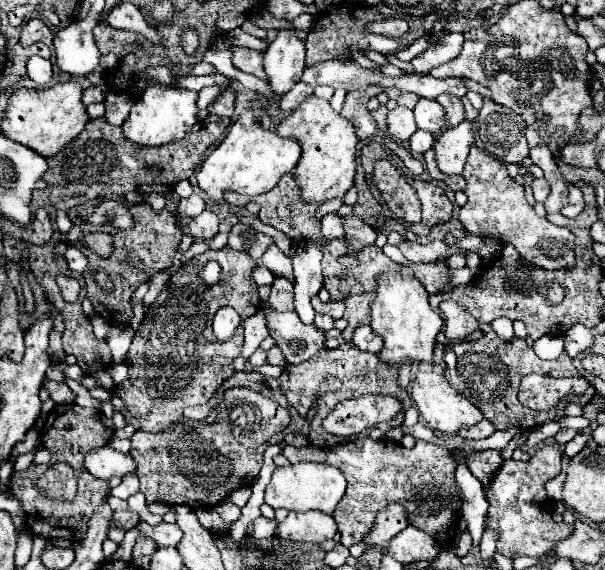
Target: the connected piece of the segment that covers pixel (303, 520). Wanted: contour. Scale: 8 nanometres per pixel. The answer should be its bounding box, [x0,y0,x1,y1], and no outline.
[275,510,337,542]

